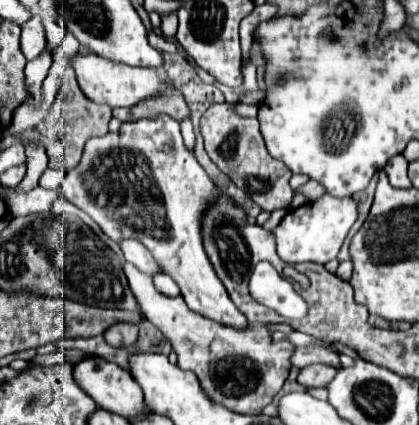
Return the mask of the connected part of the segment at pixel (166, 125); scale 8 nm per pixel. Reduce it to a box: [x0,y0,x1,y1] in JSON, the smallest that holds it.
[60,114,248,328]

